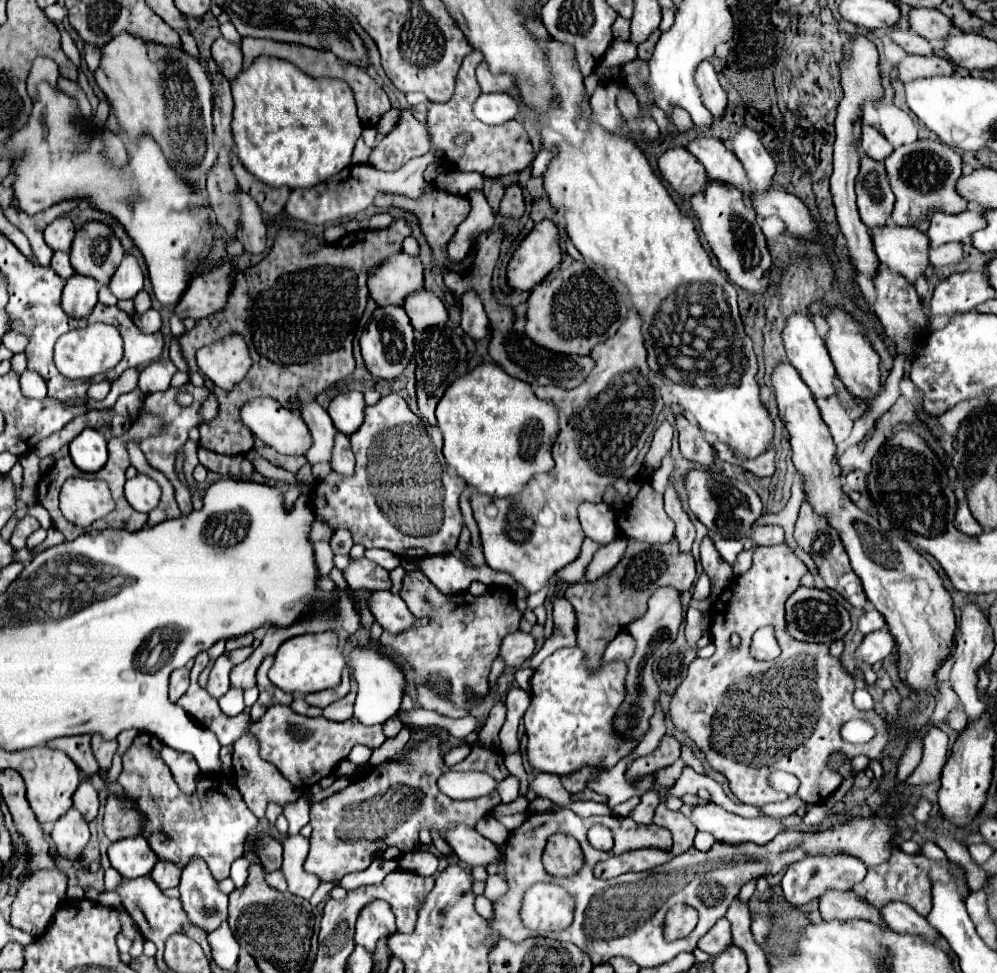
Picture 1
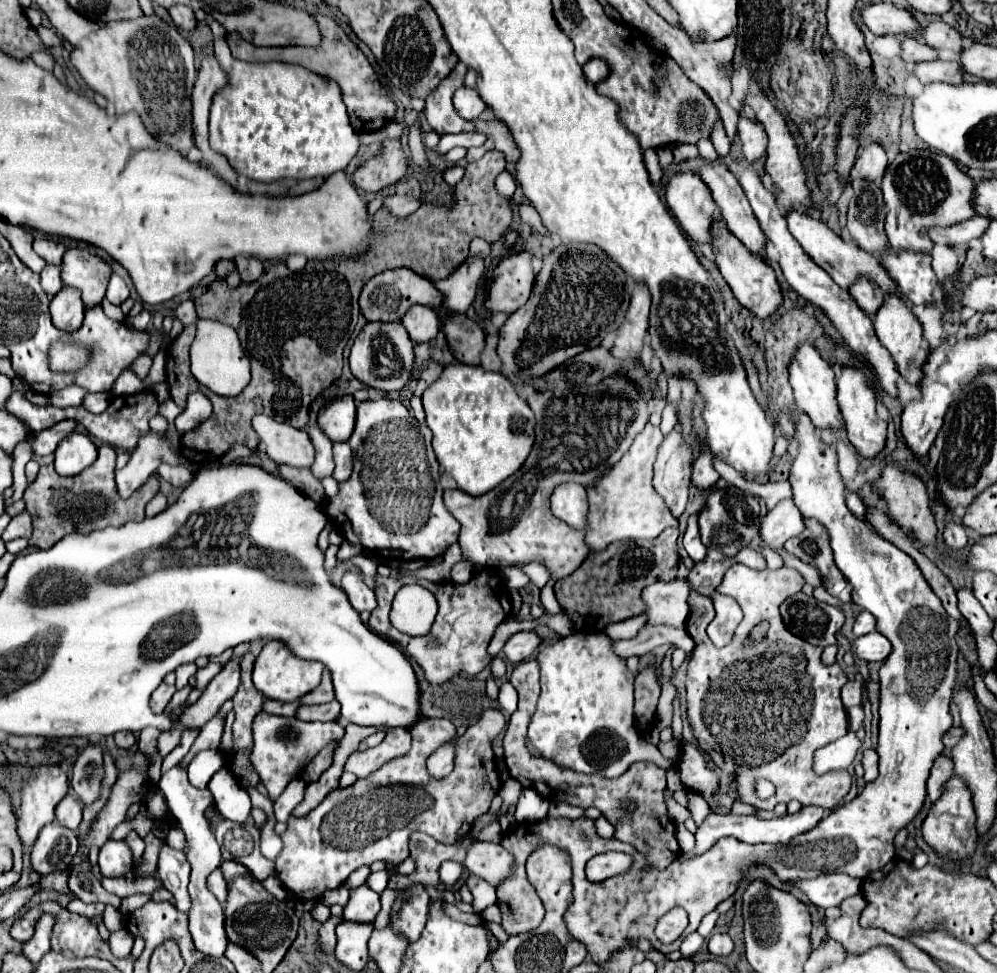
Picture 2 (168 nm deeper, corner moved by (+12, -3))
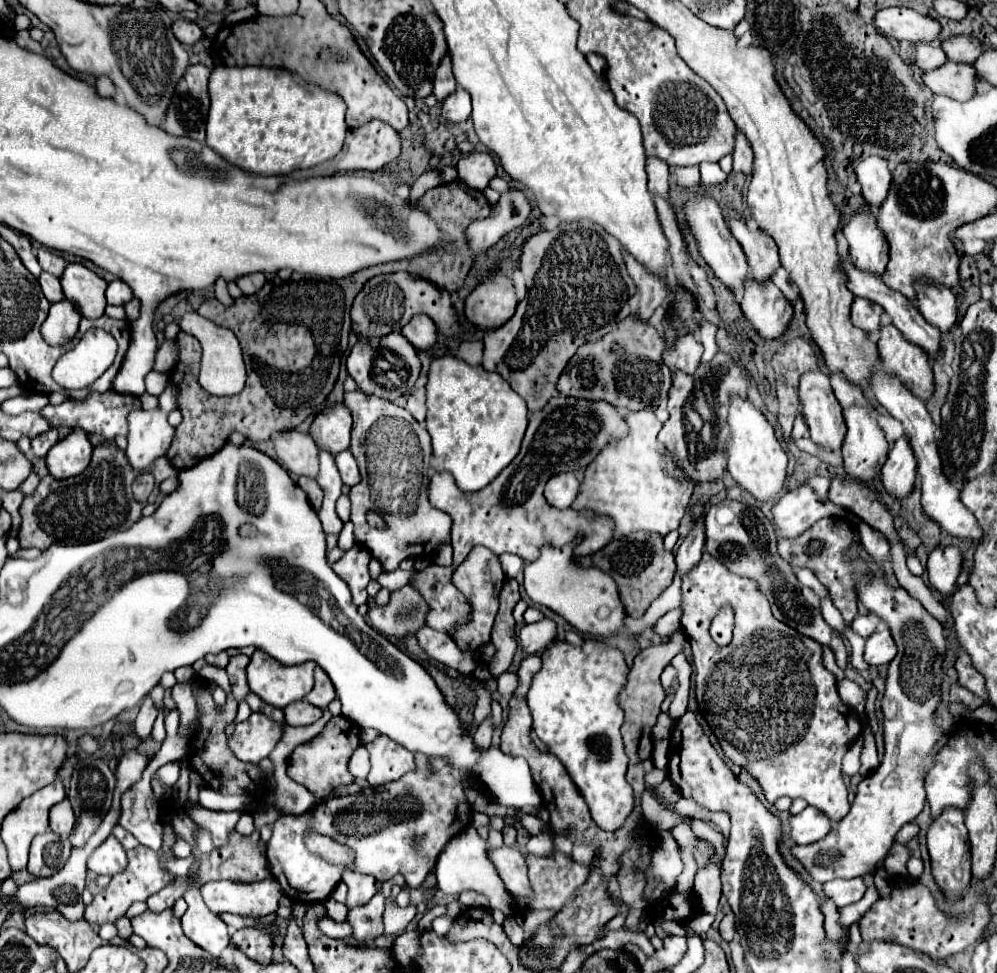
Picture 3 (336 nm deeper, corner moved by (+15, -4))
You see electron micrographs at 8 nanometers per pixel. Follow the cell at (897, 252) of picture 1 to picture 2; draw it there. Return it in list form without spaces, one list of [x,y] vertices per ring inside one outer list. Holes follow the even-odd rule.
[[[888,251],[882,259],[882,265],[890,277],[898,283],[900,293],[912,305],[930,305],[934,303],[934,289],[940,285],[930,257],[924,253],[892,253]]]

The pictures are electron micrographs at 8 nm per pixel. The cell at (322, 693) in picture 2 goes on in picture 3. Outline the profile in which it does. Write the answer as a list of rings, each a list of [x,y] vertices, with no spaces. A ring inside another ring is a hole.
[[[317,666],[317,668],[315,668],[315,686],[313,686],[313,690],[305,696],[305,700],[307,700],[309,704],[319,706],[321,710],[325,710],[327,704],[329,704],[333,698],[335,698],[335,688],[333,688],[329,676]]]

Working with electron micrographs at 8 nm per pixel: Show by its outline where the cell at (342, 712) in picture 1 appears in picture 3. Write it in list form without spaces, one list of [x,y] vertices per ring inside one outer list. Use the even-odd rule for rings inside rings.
[[[297,700],[297,702],[289,704],[287,708],[283,708],[283,712],[285,712],[285,722],[289,726],[309,726],[323,716],[321,708],[309,704],[305,700]]]

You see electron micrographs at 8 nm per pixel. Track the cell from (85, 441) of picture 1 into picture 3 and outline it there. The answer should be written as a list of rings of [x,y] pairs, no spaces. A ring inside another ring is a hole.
[[[75,428],[69,436],[59,440],[47,454],[47,468],[53,478],[69,478],[81,474],[91,462],[93,446],[85,430]]]

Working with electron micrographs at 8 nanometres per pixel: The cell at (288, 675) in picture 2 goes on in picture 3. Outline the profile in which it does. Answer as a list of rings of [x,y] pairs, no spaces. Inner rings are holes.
[[[255,650],[255,654],[251,656],[251,662],[247,666],[247,682],[249,682],[251,692],[257,694],[263,702],[273,704],[275,708],[285,708],[287,704],[297,702],[309,694],[309,690],[313,688],[315,666],[317,666],[315,662],[305,662],[299,666],[285,666],[279,660],[271,658],[267,652]]]

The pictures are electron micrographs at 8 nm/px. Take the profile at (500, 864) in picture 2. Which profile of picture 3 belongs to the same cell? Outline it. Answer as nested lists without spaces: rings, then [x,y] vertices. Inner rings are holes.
[[[509,846],[489,850],[489,860],[493,862],[499,878],[503,880],[503,886],[513,896],[529,896],[531,894],[525,858],[519,850],[513,850]]]

